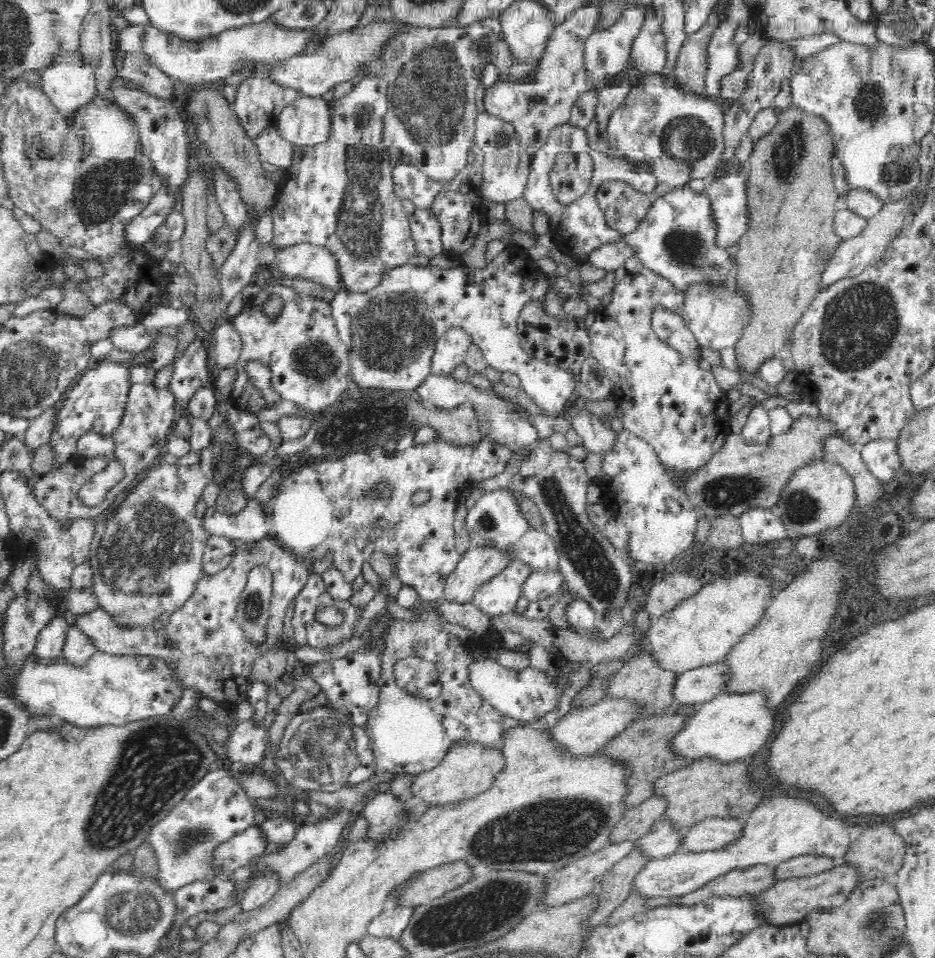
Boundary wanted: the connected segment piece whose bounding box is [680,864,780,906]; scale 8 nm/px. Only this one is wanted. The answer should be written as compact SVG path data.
M754 864L746 868L736 868L722 874L720 877L704 884L694 892L682 896L682 904L698 904L712 894L729 894L729 896L742 896L745 892L762 893L777 886L779 877L778 865Z

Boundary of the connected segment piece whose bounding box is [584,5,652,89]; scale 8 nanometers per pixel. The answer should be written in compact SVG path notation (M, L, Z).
M637 6L626 8L620 12L620 16L616 18L616 22L612 26L608 26L606 30L592 33L585 40L584 63L586 68L591 72L592 81L596 89L604 87L612 82L612 74L618 76L624 72L624 67L631 64L632 48L636 38L640 36L645 28L649 18L649 13L652 12L651 6Z

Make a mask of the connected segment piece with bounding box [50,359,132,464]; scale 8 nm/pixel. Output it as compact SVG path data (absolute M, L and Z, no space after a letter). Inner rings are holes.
M101 359L96 368L87 370L78 377L60 404L59 422L50 440L50 446L56 450L53 464L61 463L76 454L76 440L89 431L108 437L116 430L124 416L123 405L130 384L131 368Z

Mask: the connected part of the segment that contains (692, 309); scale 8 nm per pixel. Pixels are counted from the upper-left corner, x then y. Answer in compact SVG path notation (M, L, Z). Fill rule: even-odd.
M727 285L722 288L692 288L686 292L684 306L679 313L699 346L720 351L734 346L740 338L749 310L739 291L733 285Z

